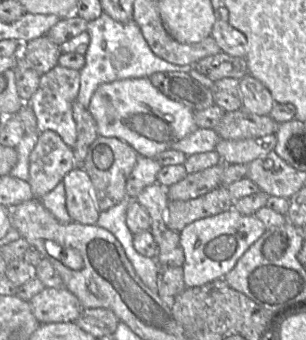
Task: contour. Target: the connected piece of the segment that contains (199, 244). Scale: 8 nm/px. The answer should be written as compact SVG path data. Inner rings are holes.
M234 208L187 225L180 232L180 244L185 254L182 268L186 287L199 287L224 278L267 229L255 214L244 215Z

